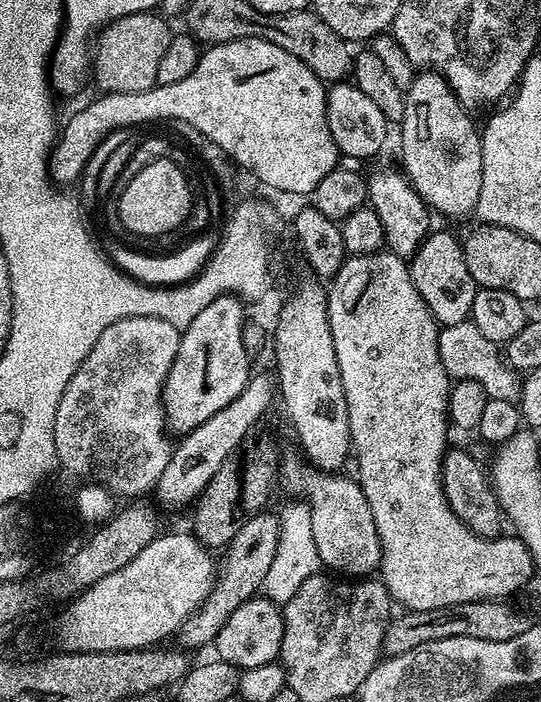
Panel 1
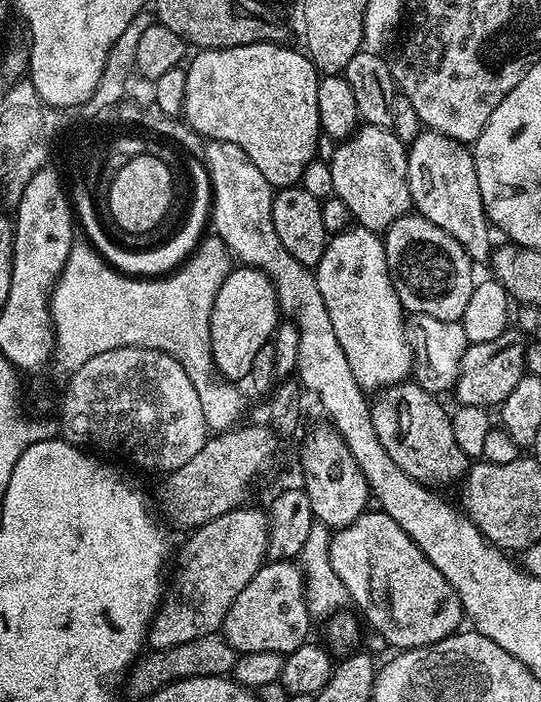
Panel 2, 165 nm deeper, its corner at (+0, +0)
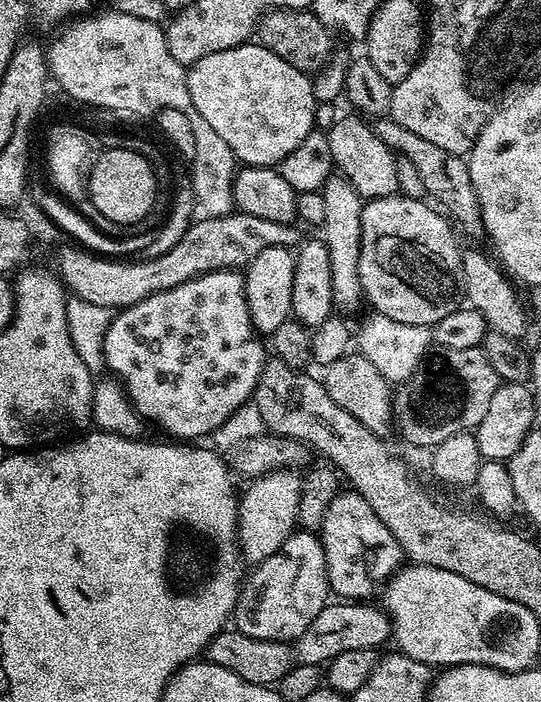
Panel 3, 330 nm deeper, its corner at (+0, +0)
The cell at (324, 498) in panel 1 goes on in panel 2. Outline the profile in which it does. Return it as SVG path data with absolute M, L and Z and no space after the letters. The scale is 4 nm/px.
M365 510L350 526L338 528L332 532L330 542L330 564L334 566L334 574L342 578L342 586L346 586L349 601L360 607L359 615L385 640L393 644L393 649L407 650L410 648L421 648L430 646L442 638L453 635L461 627L460 620L465 619L464 607L460 605L458 594L442 578L442 570L422 554L422 550L390 518L390 514L379 510Z

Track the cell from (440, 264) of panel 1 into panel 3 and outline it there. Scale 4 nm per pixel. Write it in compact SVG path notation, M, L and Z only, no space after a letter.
M393 194L367 201L362 210L358 258L363 299L394 322L429 326L461 307L465 303L462 248L456 245L457 233L454 228L452 233L451 227L445 213L424 200Z

